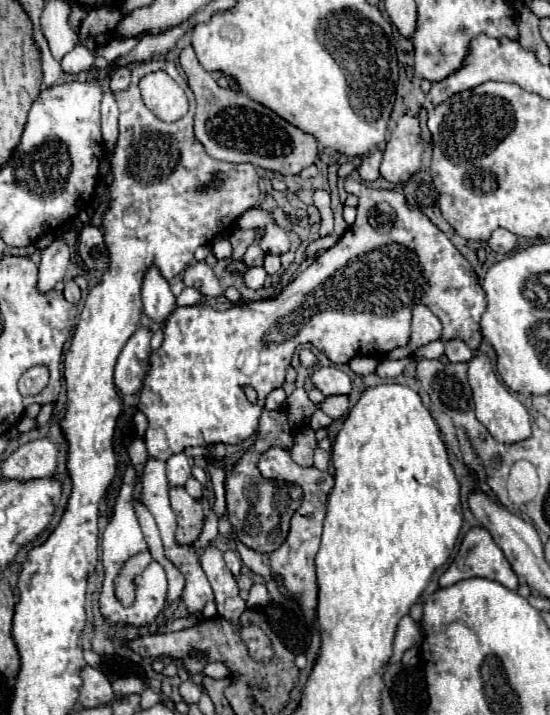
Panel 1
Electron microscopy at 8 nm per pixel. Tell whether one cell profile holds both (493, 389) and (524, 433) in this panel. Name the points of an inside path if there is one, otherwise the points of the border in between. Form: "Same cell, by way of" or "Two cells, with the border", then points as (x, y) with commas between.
Same cell, by way of (495, 400), (524, 426)

